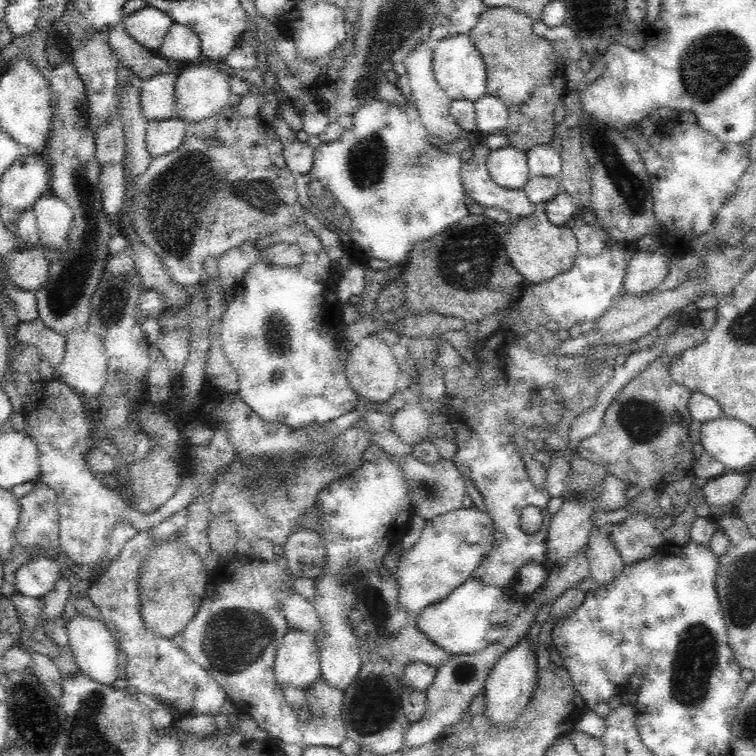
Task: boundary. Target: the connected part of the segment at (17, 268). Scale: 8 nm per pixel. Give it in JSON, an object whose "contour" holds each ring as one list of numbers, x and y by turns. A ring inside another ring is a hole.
{"contour":[[36,244,34,248,18,249,8,258,8,277,18,288,36,291,48,280,51,262,44,257,45,249]]}

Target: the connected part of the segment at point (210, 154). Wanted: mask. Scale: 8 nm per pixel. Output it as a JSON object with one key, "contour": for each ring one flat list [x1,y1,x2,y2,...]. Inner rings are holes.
{"contour":[[228,108,204,121,187,123,184,142,172,152,155,156,144,174,135,178,136,190,131,194,134,200,128,206,134,231,139,241,162,259,170,277,178,284,195,289,194,284,202,280,208,256,222,257,236,246,270,238,303,220,305,208,299,201,295,175,272,163,266,147,266,131,267,126,258,114,248,117]]}

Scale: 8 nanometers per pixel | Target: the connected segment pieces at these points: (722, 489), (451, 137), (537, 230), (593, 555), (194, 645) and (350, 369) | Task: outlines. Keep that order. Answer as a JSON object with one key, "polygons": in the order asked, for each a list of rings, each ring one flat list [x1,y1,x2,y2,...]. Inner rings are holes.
{"polygons":[[[724,473,704,483,703,495,709,506,724,506,737,503,748,486,748,481,742,474]],[[426,42,415,46,405,60,407,79,409,80,409,89,417,106,421,121,428,134,437,137,448,146,452,146,454,141,460,137,466,137,466,132,456,122,451,115,451,100,446,96,442,87,434,77,434,67,432,67,432,49,426,45]],[[538,203,530,216,521,218,516,226,508,226,505,248,512,266,528,285,539,285,563,274,574,265,578,242,567,226,555,226,546,214,546,203]],[[593,525,585,549,586,558,590,563,591,577,598,586,608,586,614,582,625,567,625,562,614,546,607,527,600,528]],[[237,554,232,562,219,562,210,574,206,592,198,612,184,627,183,649,192,662,199,664,210,673,216,682,225,690,228,700,232,700,240,712,248,714,262,730,270,737,282,742,295,744,303,749,316,746,339,747,346,739,346,726,343,721,319,720,311,718,306,724,299,721,297,715,288,705,283,695,282,686,278,685,274,675,274,660,278,644,289,631,286,617,283,613,283,598,293,592,294,576,287,567,286,557,277,555,274,560,261,560,255,556]],[[376,333,368,335,358,342,349,352,345,362,346,377,352,390,356,392,360,400,373,403,388,403,401,386,400,362,394,357,391,346,376,337]]]}

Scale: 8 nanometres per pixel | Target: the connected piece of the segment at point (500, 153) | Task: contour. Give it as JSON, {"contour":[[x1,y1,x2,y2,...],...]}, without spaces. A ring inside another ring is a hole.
{"contour":[[512,146,491,150,486,158,486,168,492,180,507,189,522,189,530,177,526,151]]}

